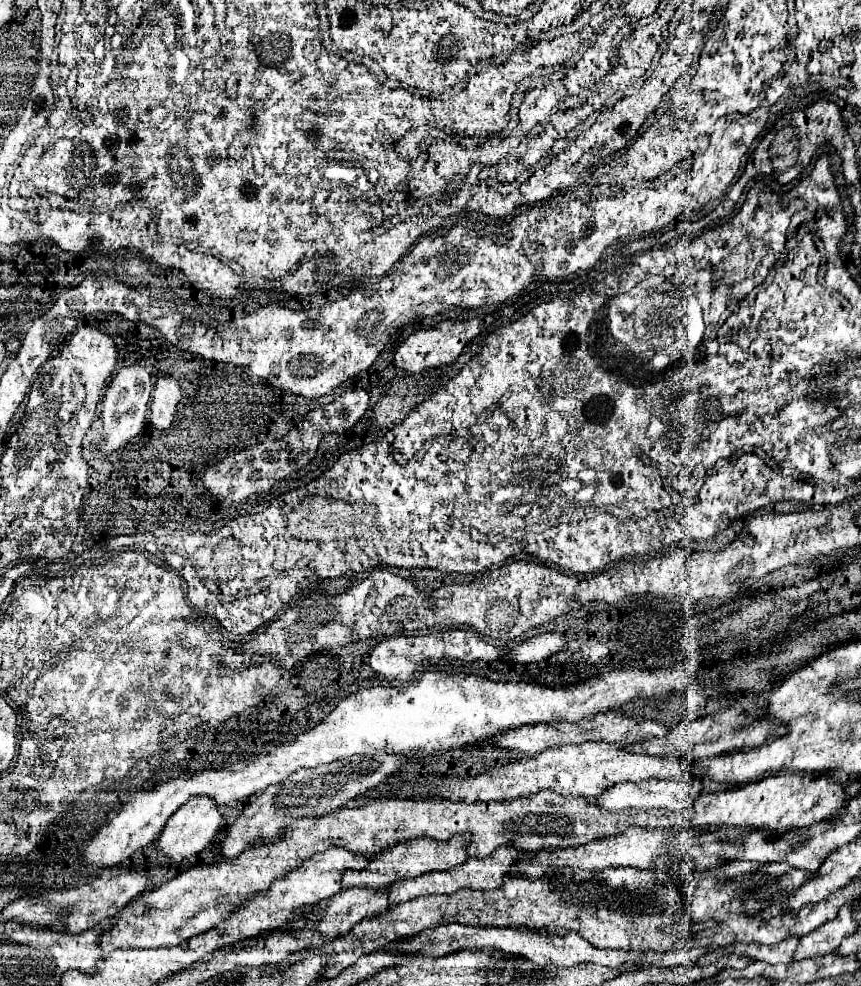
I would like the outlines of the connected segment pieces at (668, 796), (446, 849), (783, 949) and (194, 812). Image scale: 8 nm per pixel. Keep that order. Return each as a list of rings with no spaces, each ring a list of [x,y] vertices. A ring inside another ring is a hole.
[[[685,774],[681,780],[659,780],[659,778],[649,778],[645,782],[621,782],[617,786],[611,786],[605,790],[601,796],[597,796],[597,804],[605,810],[611,812],[621,812],[621,810],[653,810],[653,808],[667,808],[673,812],[685,810],[693,806],[693,802],[701,796],[703,790],[703,780],[693,778],[693,774]]]
[[[457,834],[453,836],[449,842],[437,842],[433,838],[425,838],[425,836],[417,836],[417,838],[409,838],[403,840],[395,846],[391,846],[389,850],[385,850],[385,854],[381,854],[379,858],[371,860],[369,866],[361,872],[357,870],[345,870],[343,874],[343,888],[385,888],[397,880],[405,880],[405,878],[417,878],[421,874],[429,874],[429,872],[449,872],[455,866],[461,866],[467,862],[469,854],[467,854],[467,846],[471,842],[471,834]]]
[[[789,936],[787,940],[775,944],[775,946],[763,946],[763,944],[753,944],[753,958],[763,960],[769,964],[791,964],[793,954],[797,950],[799,936]]]
[[[197,796],[197,798],[191,798],[187,804],[183,804],[171,818],[169,822],[163,826],[159,838],[155,840],[155,850],[169,858],[173,864],[179,864],[183,858],[187,856],[197,856],[203,848],[207,848],[213,838],[217,834],[221,834],[225,826],[225,818],[223,814],[219,812],[217,804],[211,800],[211,798],[205,798],[205,796]]]

